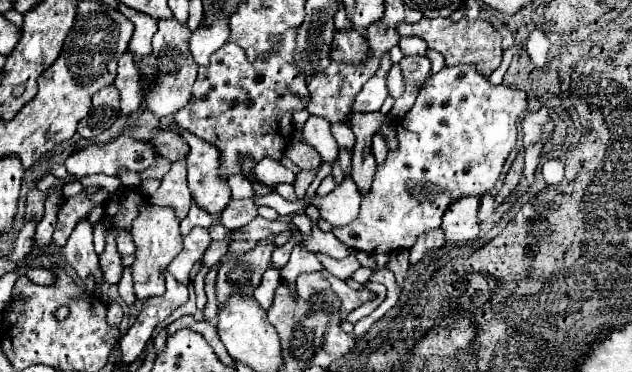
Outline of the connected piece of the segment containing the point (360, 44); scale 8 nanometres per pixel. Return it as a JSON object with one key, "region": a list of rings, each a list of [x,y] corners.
{"region":[[[336,31],[330,57],[334,61],[358,65],[370,57],[370,45],[368,45],[366,37],[358,31],[342,31],[342,33]]]}

